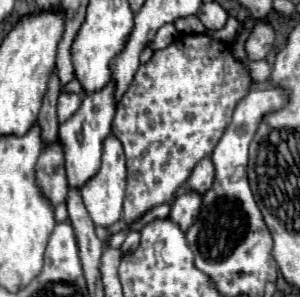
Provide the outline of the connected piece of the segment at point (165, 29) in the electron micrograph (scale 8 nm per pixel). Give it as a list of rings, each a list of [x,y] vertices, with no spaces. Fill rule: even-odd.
[[[166,24],[166,26],[162,26],[158,32],[156,32],[156,36],[154,36],[154,40],[150,42],[150,48],[156,52],[156,50],[162,50],[162,48],[166,48],[174,38],[176,38],[176,28],[174,26],[170,26],[170,24]]]

